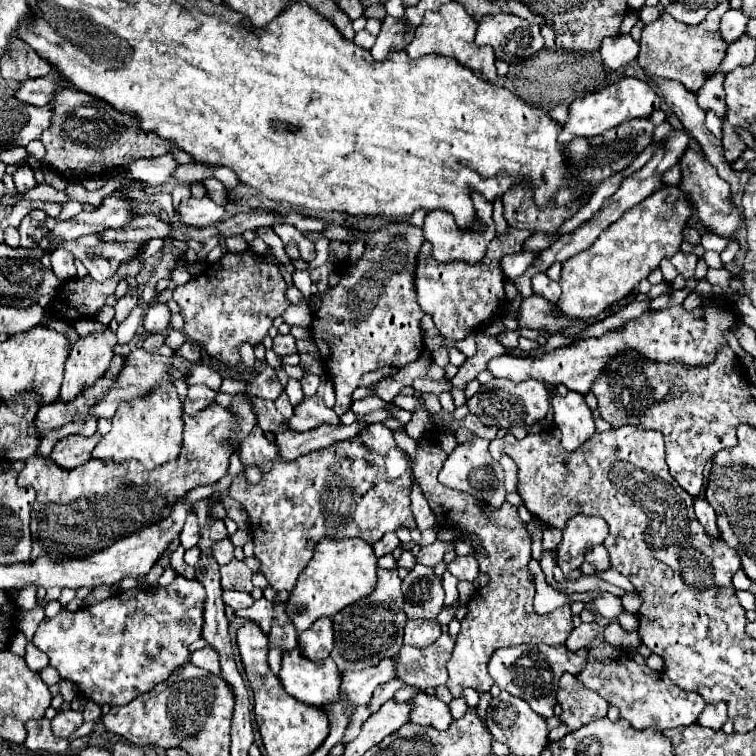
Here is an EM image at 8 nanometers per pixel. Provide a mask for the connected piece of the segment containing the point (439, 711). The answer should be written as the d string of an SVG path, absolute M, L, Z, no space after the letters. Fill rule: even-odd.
M417 692L417 696L411 700L413 710L409 716L409 722L413 724L429 724L433 728L445 730L451 724L451 714L445 702L441 702L437 696L429 696L425 692Z

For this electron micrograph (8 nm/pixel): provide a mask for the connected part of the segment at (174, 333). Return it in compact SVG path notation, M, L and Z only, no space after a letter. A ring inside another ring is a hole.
M171 328L171 330L169 330L169 334L167 334L165 344L167 344L169 348L173 348L173 350L175 350L175 348L179 348L185 340L187 340L187 336L185 336L181 330L173 330L173 328Z

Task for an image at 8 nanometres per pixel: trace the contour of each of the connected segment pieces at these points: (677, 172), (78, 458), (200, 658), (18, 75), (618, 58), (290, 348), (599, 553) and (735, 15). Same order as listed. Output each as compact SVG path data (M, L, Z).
M676 164L675 166L667 170L665 174L663 174L662 180L666 185L678 186L681 178L682 178L681 168L679 164Z
M81 434L67 436L53 446L51 460L63 470L73 470L77 466L83 466L85 460L91 458L91 450L95 448L97 442L99 442L99 436L91 436L91 438Z
M209 644L197 652L191 654L191 664L203 668L203 670L209 670L213 674L219 674L221 672L221 664L219 664L219 652L215 652L215 648L211 648Z
M15 38L11 40L11 48L1 58L1 76L13 80L27 80L51 74L51 64L43 60L27 42Z
M615 36L615 38L605 38L599 52L603 64L611 70L617 70L637 58L639 44L631 36Z
M279 334L277 338L273 338L273 350L275 350L275 354L279 354L279 356L297 352L297 350L295 350L295 338L293 338L291 334L285 334L285 336Z
M599 544L599 546L591 546L591 548L587 550L587 554L585 554L585 560L591 562L591 564L595 564L597 572L611 568L611 564L609 564L609 556L607 556L607 548L605 548L603 544Z
M729 10L723 14L723 20L719 24L719 34L723 36L723 40L727 40L727 44L735 42L745 32L747 20L749 18L743 16L741 10Z

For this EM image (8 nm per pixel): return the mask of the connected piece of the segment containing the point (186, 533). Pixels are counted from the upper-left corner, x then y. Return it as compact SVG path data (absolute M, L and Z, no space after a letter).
M195 514L187 516L185 526L183 526L183 532L181 532L179 538L181 538L181 546L183 546L185 550L193 548L193 546L199 542L201 534L199 534L199 526L197 526L197 518L195 518Z

